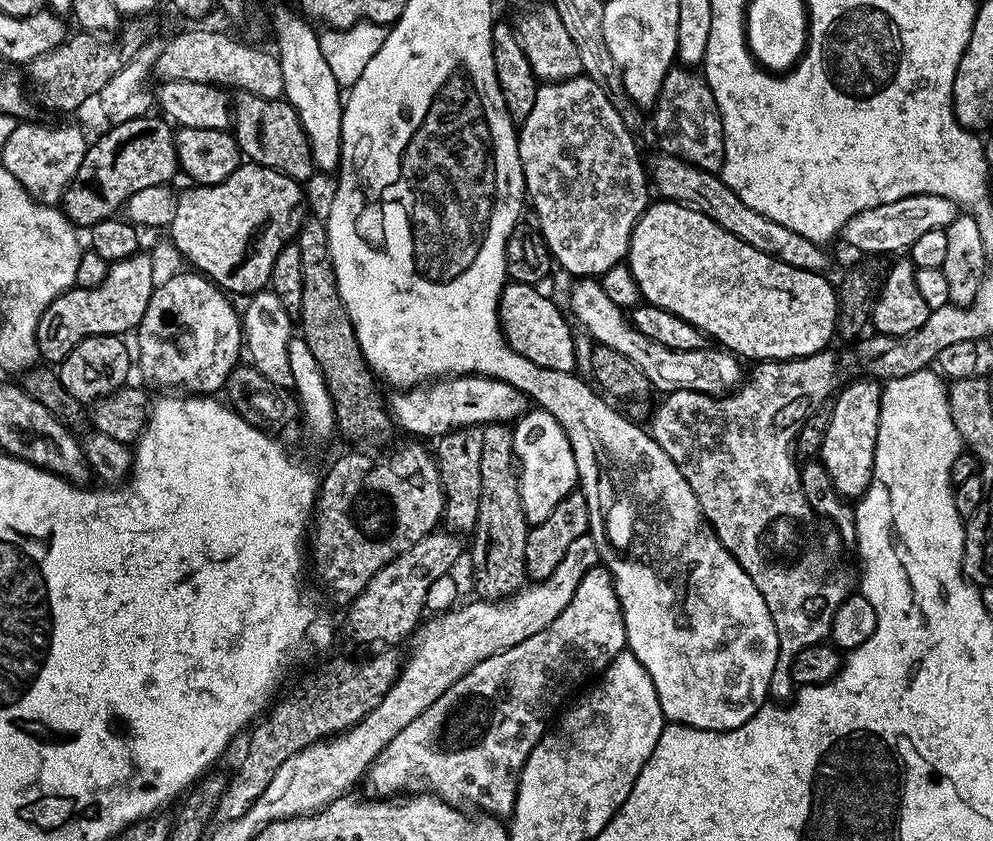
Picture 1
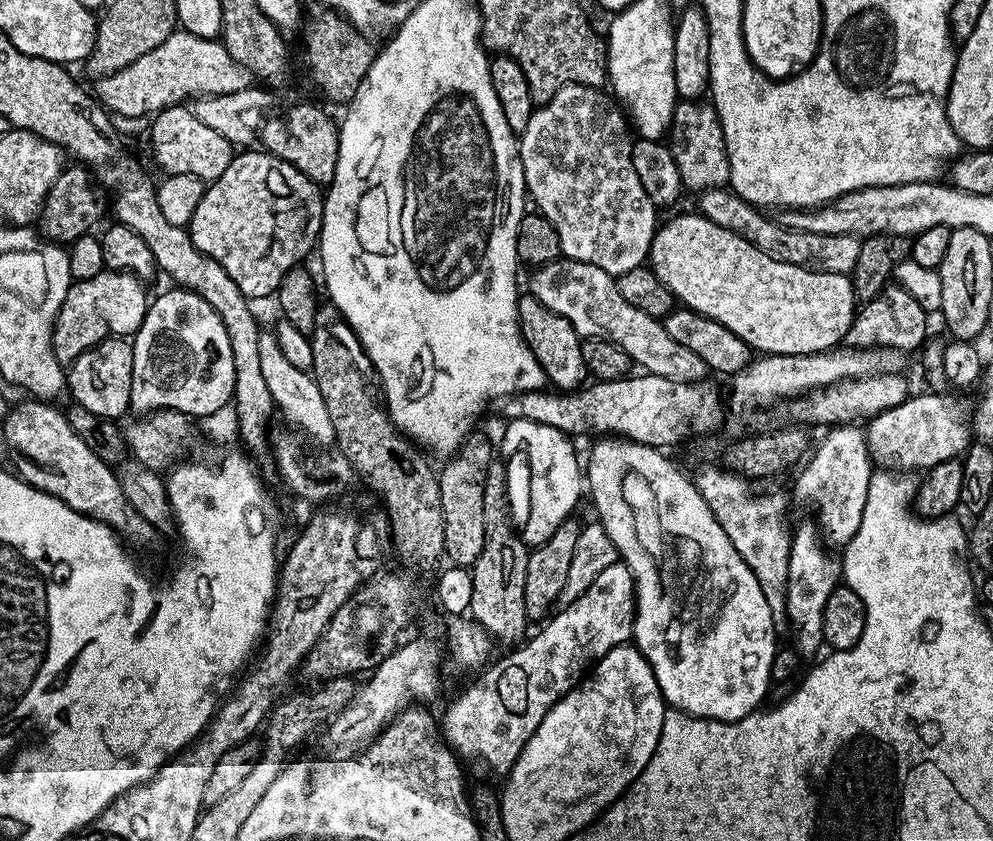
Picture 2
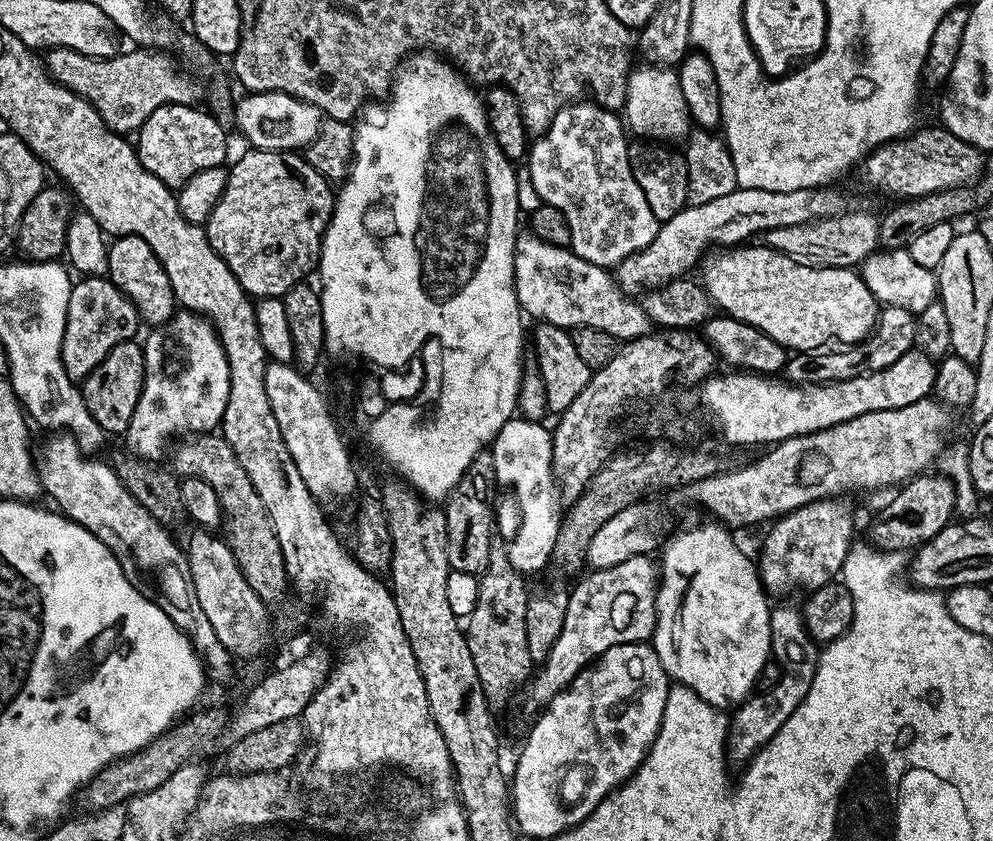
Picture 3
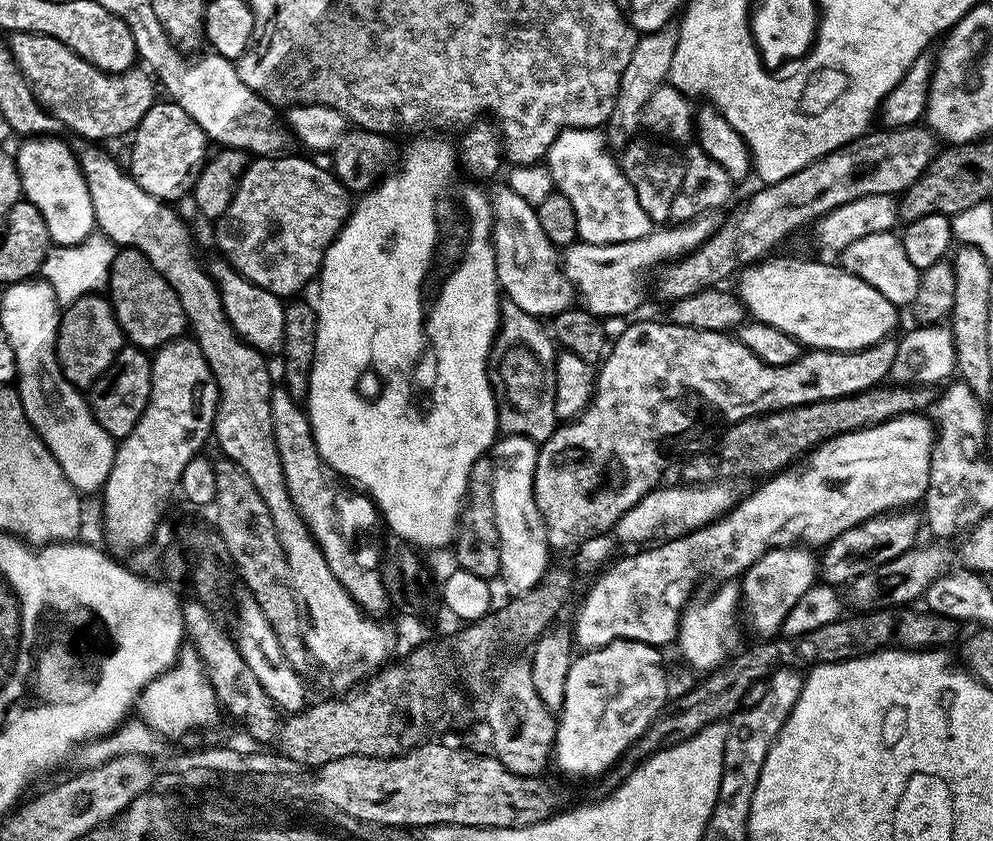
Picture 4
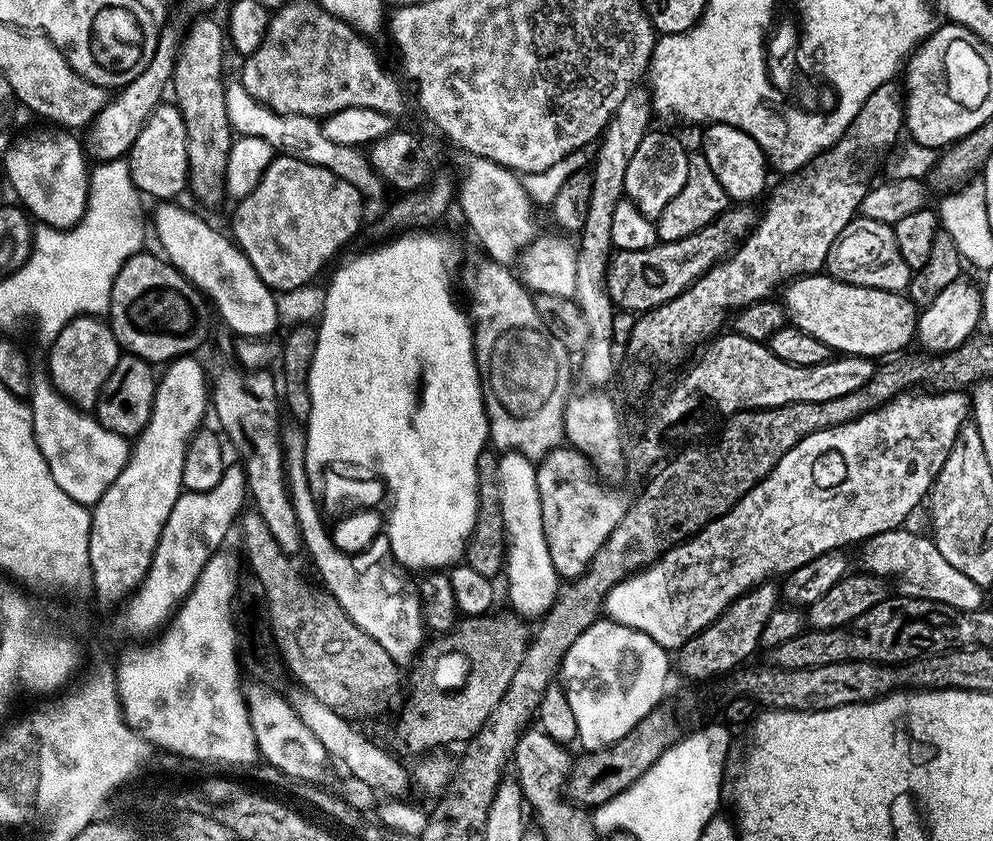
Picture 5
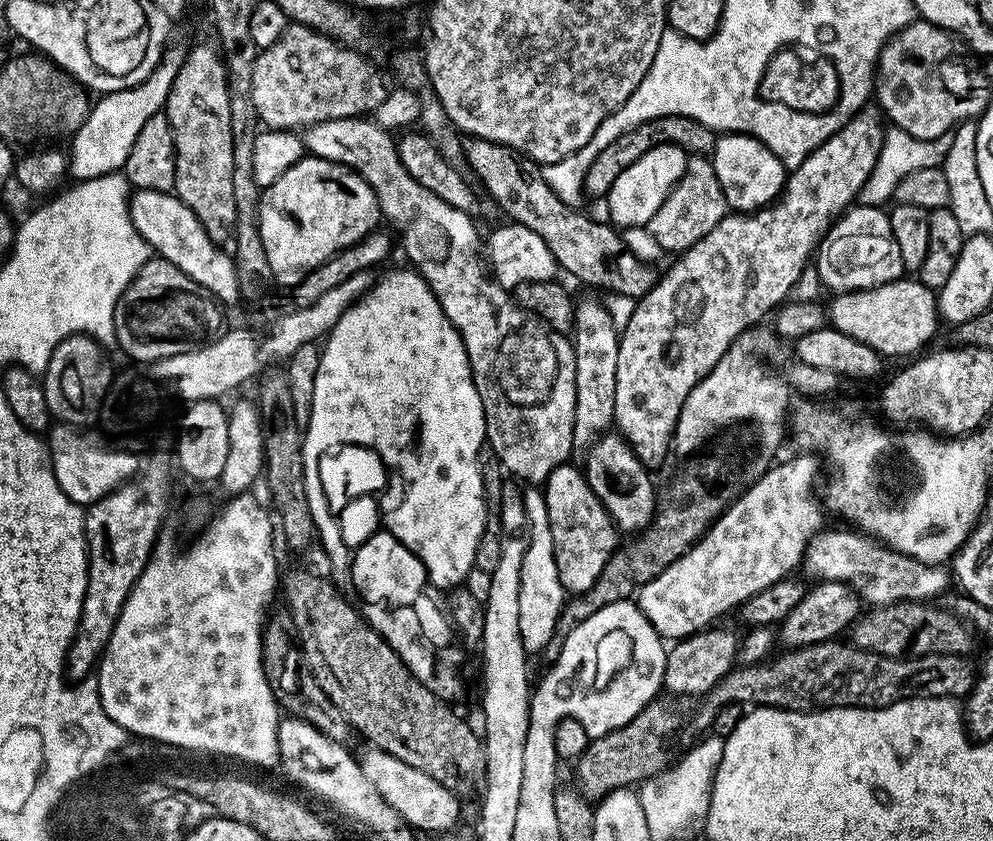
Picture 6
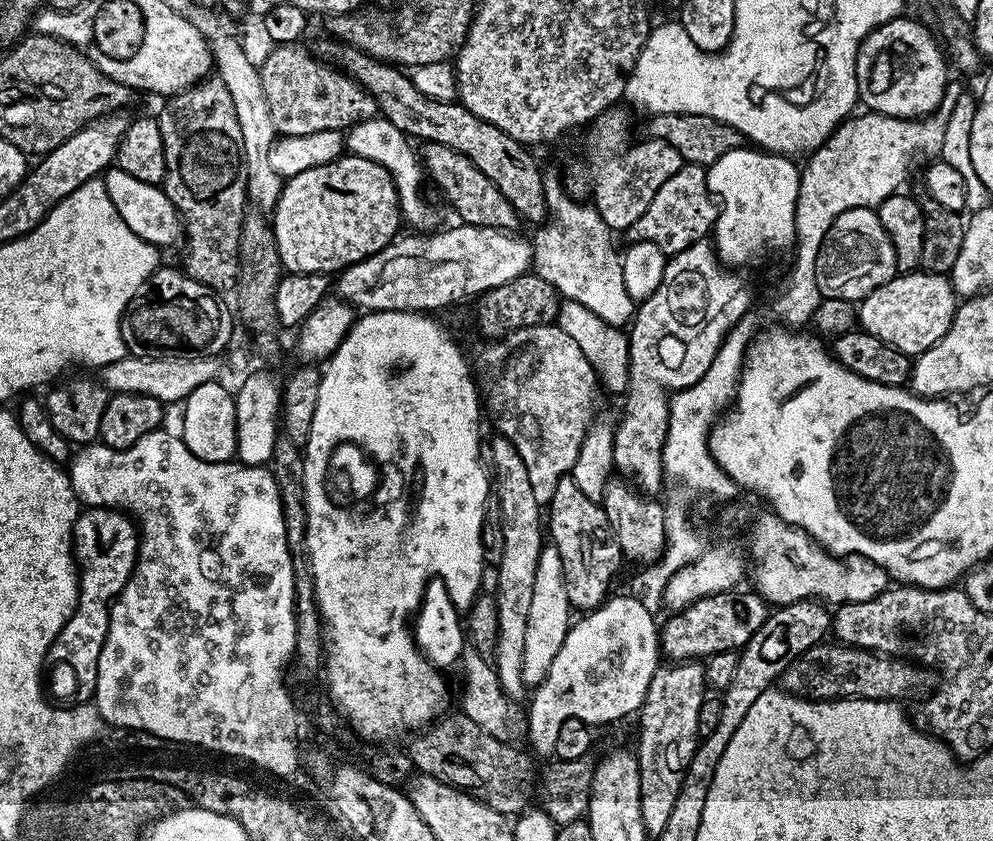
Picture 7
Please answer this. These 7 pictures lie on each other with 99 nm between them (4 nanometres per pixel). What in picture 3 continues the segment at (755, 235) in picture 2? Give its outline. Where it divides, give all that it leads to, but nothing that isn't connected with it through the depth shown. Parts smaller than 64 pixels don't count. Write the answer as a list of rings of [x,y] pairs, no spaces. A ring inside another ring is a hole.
[[[845,210],[838,216],[831,216],[825,220],[811,220],[809,224],[775,228],[763,233],[762,240],[767,247],[775,252],[789,256],[794,262],[811,268],[851,268],[864,263],[867,256],[877,251],[880,239],[879,219],[868,212],[852,212]]]

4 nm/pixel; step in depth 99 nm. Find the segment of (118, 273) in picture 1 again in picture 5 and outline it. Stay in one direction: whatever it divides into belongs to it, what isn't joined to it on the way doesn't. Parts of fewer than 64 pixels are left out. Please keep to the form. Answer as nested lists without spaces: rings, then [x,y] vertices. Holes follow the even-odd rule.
[[[96,314],[76,316],[58,330],[49,348],[52,349],[48,352],[47,379],[73,406],[81,412],[91,413],[98,402],[98,394],[102,394],[102,386],[106,386],[106,378],[110,378],[122,355],[111,323]]]

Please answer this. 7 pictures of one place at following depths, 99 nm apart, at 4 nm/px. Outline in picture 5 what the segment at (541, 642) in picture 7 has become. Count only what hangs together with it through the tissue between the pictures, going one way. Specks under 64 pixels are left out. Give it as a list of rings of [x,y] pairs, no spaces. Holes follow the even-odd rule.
[[[504,452],[498,459],[496,481],[502,494],[502,518],[504,519],[504,535],[508,546],[506,557],[506,577],[508,576],[508,600],[511,611],[525,618],[539,618],[550,610],[560,589],[562,580],[556,575],[554,562],[550,562],[550,550],[546,550],[546,534],[542,530],[542,502],[538,502],[538,486],[536,485],[536,464],[520,452]]]

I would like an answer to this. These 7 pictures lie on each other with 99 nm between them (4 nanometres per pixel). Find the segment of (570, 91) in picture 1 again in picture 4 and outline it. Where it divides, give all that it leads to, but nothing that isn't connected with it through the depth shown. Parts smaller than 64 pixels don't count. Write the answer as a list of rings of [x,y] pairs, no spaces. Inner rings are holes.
[[[566,128],[558,133],[546,157],[546,167],[552,176],[555,191],[570,198],[570,206],[574,206],[574,216],[578,218],[578,237],[585,244],[617,244],[618,242],[634,242],[634,238],[642,238],[654,231],[654,225],[646,210],[638,203],[638,194],[634,194],[634,186],[624,177],[619,159],[607,152],[610,140],[603,136],[600,128]]]

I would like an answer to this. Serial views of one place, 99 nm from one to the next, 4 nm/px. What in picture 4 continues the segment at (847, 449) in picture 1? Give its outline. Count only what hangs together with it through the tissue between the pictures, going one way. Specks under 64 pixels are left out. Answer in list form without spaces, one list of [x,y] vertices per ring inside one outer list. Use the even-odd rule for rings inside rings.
[[[804,546],[790,548],[775,548],[754,566],[744,572],[738,587],[742,597],[742,616],[748,619],[748,624],[757,632],[757,637],[772,638],[783,629],[786,614],[794,610],[796,603],[804,597],[806,590],[810,590],[818,580],[818,560],[811,556],[809,549]]]

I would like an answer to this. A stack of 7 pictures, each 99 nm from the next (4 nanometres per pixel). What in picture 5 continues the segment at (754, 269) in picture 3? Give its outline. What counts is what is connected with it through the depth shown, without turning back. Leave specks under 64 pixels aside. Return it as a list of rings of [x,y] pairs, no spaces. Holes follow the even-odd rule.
[[[827,274],[798,276],[783,292],[782,303],[789,321],[806,334],[814,334],[818,342],[826,342],[836,354],[888,358],[903,353],[916,335],[917,305],[898,292],[854,286]]]

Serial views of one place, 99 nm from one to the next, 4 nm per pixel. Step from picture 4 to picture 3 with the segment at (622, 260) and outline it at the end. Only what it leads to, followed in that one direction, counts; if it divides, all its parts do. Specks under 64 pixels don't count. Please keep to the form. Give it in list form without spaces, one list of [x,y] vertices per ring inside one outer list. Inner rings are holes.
[[[738,186],[722,198],[714,198],[714,202],[688,204],[681,212],[674,214],[674,218],[663,221],[650,246],[646,246],[641,252],[635,252],[618,265],[620,289],[625,294],[643,293],[647,289],[665,284],[667,280],[678,280],[691,273],[688,271],[692,266],[696,262],[698,264],[713,246],[740,246],[751,241],[748,239],[755,232],[763,234],[775,228],[809,224],[811,220],[825,220],[840,215],[848,207],[847,198],[836,189],[836,186],[781,192]]]

